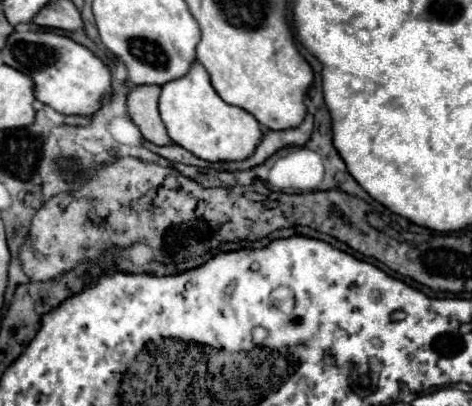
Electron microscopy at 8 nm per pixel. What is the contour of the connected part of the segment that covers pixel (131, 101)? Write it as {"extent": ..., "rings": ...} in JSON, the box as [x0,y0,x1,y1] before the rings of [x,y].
{"extent":[128,85,172,145],"rings":[[[156,85],[132,87],[128,95],[128,113],[146,141],[154,145],[170,145],[172,139],[168,137],[166,127],[158,113],[158,99],[160,99],[160,87]]]}

